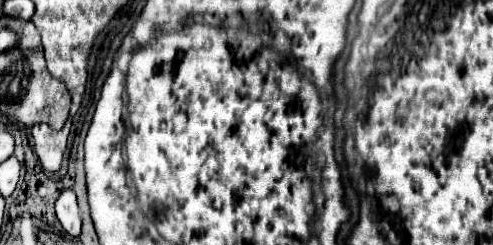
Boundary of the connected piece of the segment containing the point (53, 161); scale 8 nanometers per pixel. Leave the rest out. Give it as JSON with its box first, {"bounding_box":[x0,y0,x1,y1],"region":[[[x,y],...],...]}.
{"bounding_box":[32,119,70,173],"region":[[[70,119],[66,121],[66,125],[60,131],[50,129],[48,125],[34,125],[32,127],[34,151],[36,151],[44,169],[48,169],[52,173],[60,169],[68,133],[70,133]]]}

